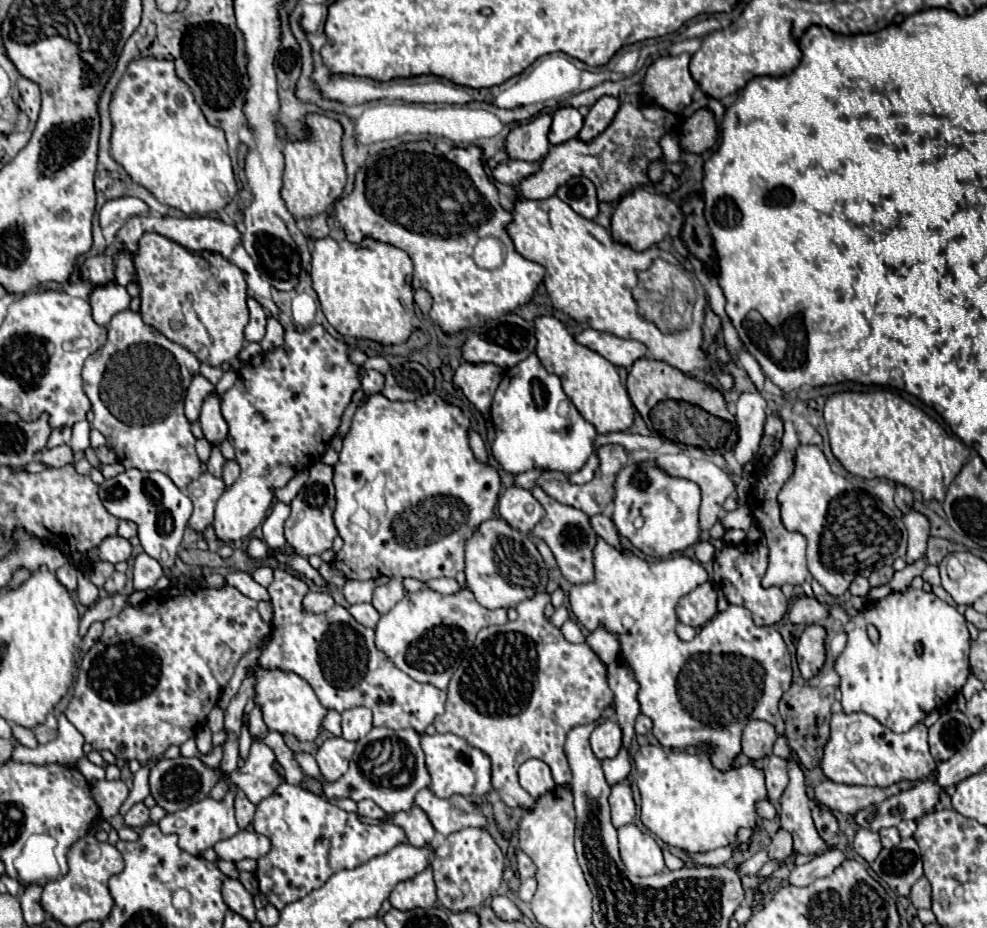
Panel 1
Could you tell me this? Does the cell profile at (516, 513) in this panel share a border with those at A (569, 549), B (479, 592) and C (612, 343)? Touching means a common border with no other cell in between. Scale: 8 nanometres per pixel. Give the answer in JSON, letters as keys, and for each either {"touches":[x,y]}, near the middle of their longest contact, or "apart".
{"A":{"touches":[543,508]},"B":{"touches":[513,527]},"C":"apart"}

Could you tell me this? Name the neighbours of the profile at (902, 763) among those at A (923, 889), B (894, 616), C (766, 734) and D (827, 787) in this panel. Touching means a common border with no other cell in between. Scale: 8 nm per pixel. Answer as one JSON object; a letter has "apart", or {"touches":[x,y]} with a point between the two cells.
{"A":"apart","B":{"touches":[881,722]},"C":"apart","D":{"touches":[869,785]}}

